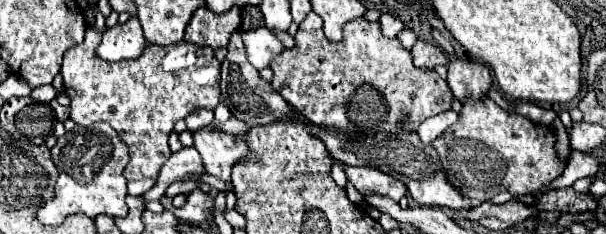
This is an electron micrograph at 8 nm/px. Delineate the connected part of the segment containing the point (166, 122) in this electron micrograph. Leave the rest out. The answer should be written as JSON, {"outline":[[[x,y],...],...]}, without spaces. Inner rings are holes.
{"outline":[[[91,26],[86,29],[86,37],[80,45],[68,49],[64,63],[62,63],[62,77],[64,77],[64,91],[70,97],[70,119],[82,127],[88,127],[92,123],[106,121],[110,127],[118,133],[118,137],[128,145],[130,149],[130,163],[124,169],[124,177],[128,181],[134,179],[156,179],[160,173],[160,167],[170,157],[168,147],[168,135],[174,129],[174,123],[188,117],[190,111],[196,107],[214,109],[220,99],[220,63],[214,57],[212,47],[198,47],[188,41],[180,41],[176,45],[160,47],[160,45],[148,45],[144,53],[138,59],[130,61],[118,61],[108,63],[100,59],[96,54],[96,48],[101,43],[102,33],[97,32]]]}

